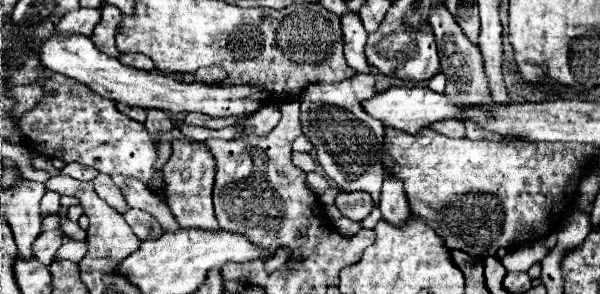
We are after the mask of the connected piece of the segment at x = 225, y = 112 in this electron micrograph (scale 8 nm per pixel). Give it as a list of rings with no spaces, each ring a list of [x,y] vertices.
[[[54,31],[48,39],[40,45],[40,63],[42,67],[50,69],[52,73],[62,73],[72,77],[102,97],[112,101],[120,101],[126,105],[138,105],[144,109],[164,109],[172,113],[184,111],[200,111],[210,117],[228,117],[228,115],[242,115],[254,113],[262,107],[262,101],[268,99],[258,87],[220,87],[220,85],[204,85],[204,83],[184,83],[176,81],[174,77],[152,73],[152,71],[136,71],[134,67],[122,65],[118,59],[104,55],[90,37],[76,35],[76,33],[58,33]]]

